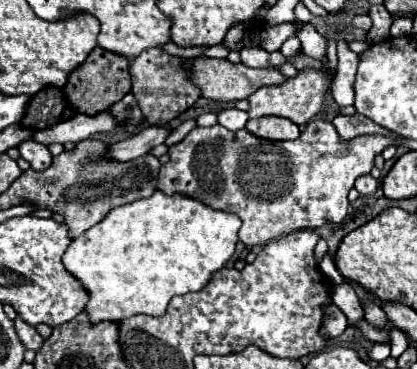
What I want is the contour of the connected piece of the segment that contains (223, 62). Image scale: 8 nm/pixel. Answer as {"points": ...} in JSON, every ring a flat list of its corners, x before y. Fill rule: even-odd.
{"points":[[192,59,192,63,194,69,190,75,194,77,194,83,202,89,202,95,212,101,240,101,248,99,258,87,286,83,286,75,282,75,278,69,252,69,246,65,232,65,228,59]]}

